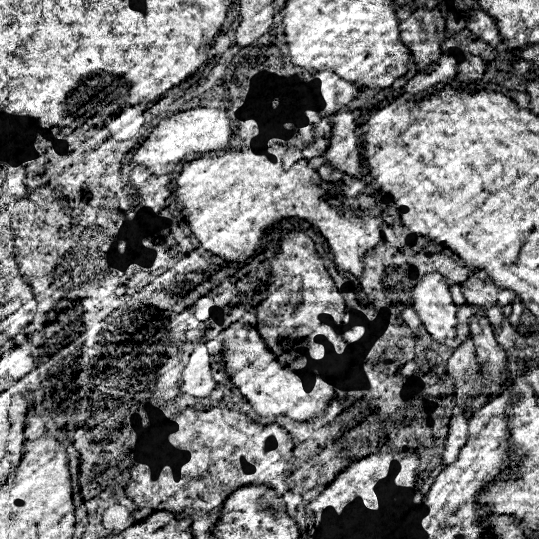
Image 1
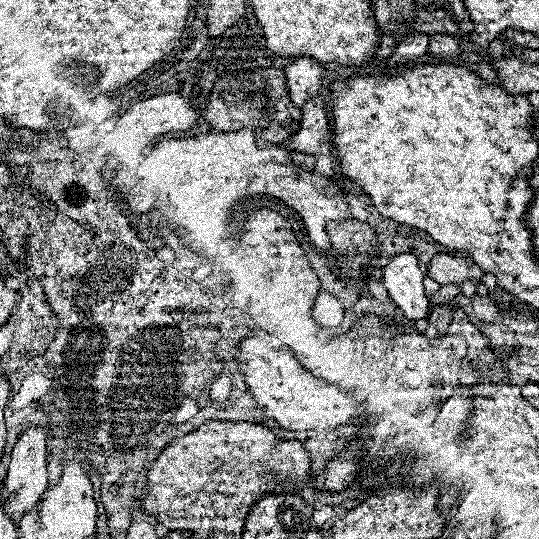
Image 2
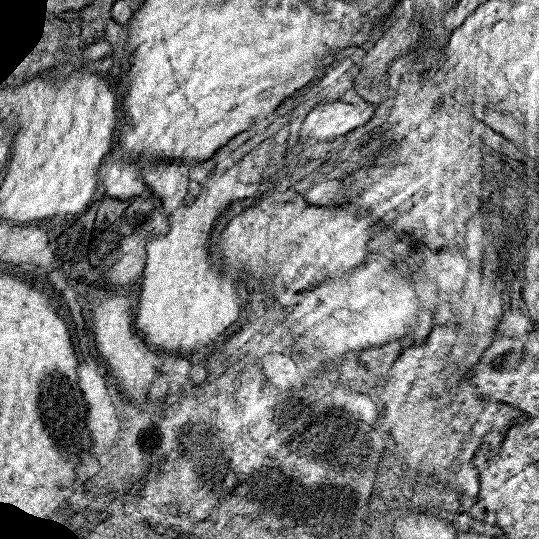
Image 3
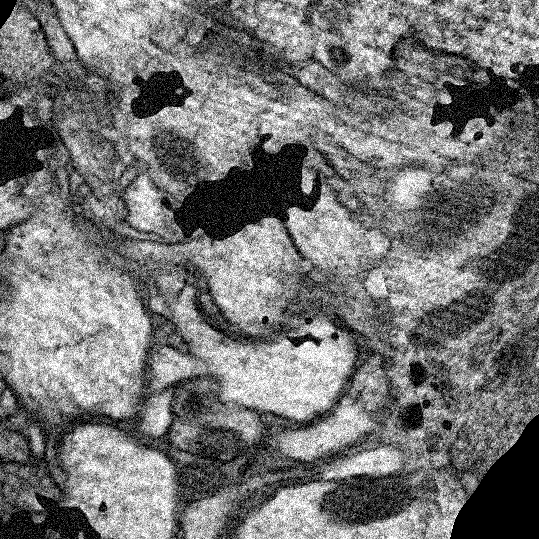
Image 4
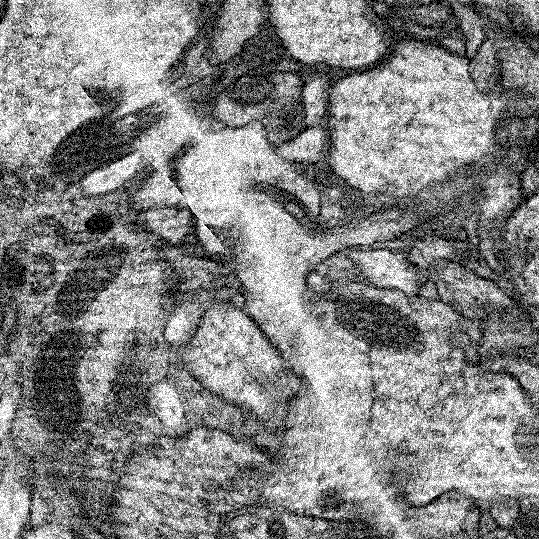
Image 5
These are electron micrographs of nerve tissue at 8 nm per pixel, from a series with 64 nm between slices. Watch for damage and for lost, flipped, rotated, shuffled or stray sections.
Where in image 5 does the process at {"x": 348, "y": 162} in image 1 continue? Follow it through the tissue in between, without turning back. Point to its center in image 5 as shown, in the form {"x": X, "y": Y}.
{"x": 309, "y": 146}

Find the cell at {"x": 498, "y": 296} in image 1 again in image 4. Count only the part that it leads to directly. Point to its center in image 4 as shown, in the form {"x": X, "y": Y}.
{"x": 106, "y": 210}

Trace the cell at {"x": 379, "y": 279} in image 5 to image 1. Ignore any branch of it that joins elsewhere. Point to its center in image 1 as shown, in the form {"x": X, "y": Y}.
{"x": 432, "y": 298}

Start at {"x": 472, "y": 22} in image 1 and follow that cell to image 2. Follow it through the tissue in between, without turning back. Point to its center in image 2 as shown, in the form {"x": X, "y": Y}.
{"x": 456, "y": 4}

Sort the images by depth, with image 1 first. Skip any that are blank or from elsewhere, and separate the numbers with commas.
1, 2, 3, 4, 5

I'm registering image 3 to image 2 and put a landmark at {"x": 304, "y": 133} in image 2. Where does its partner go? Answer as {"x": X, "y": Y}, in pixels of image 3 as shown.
{"x": 165, "y": 185}

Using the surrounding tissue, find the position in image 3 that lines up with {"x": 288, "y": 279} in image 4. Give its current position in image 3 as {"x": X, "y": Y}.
{"x": 266, "y": 282}

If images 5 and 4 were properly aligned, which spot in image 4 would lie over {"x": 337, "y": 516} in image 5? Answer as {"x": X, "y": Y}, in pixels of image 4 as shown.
{"x": 282, "y": 75}

